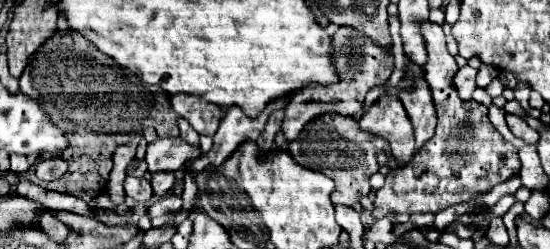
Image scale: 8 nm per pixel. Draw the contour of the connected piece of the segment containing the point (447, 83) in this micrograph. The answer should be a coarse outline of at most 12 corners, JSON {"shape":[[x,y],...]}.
{"shape":[[422,21],[436,135],[386,175],[374,219],[438,213],[512,179],[516,147],[460,101],[442,27]]}

